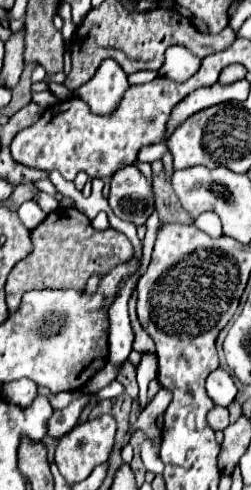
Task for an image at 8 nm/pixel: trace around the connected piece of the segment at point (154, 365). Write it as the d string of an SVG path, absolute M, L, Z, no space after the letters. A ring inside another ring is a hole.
M144 353L137 368L136 379L139 386L138 399L141 411L147 405L147 391L150 381L157 378L158 360L155 354Z

